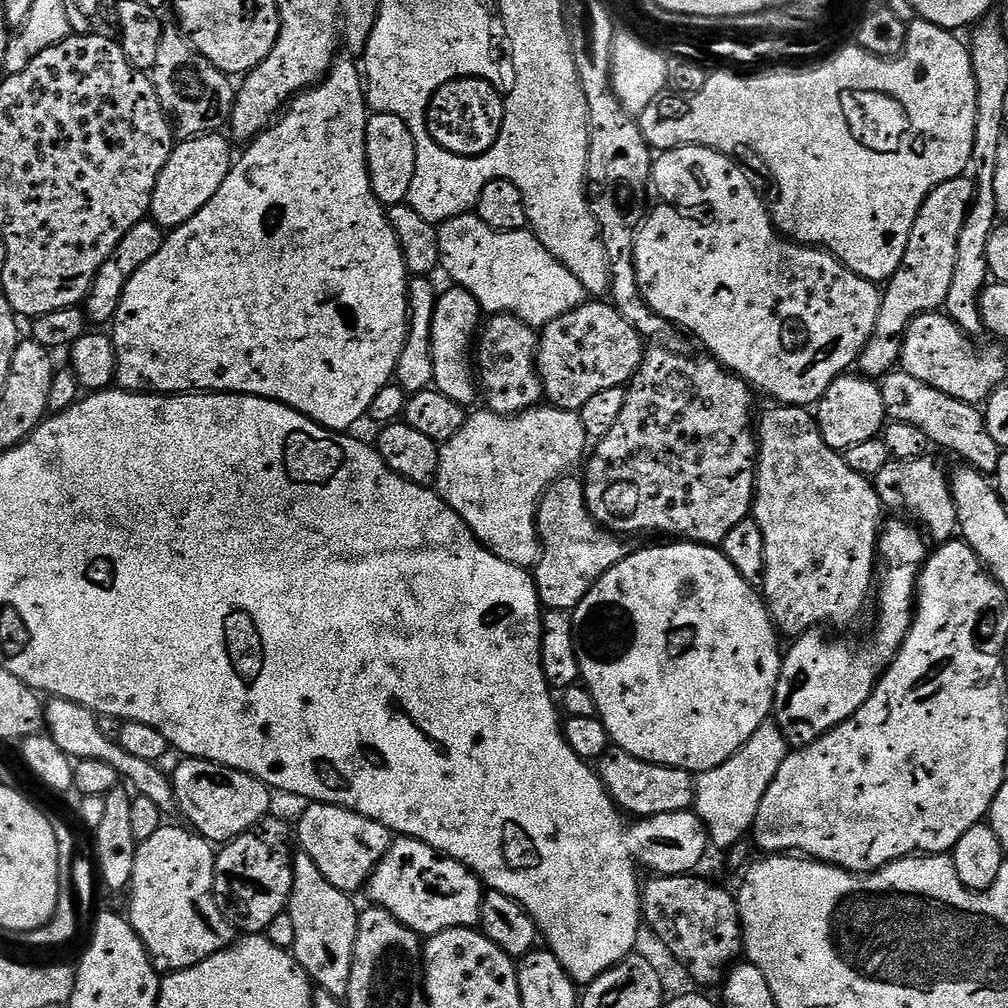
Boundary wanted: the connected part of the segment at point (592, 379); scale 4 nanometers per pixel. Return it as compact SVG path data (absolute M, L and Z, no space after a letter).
M592 298L582 306L570 310L570 314L562 314L562 318L554 318L542 329L536 345L536 369L544 387L547 403L554 408L567 412L579 412L586 401L594 398L598 390L624 388L631 381L632 375L640 369L644 360L646 341L640 337L638 330L618 314L618 310L610 302L600 298Z

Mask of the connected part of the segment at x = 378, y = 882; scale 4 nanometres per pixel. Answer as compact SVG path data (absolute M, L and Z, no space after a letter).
M402 836L393 839L388 853L378 862L368 879L367 892L375 907L386 910L417 936L427 938L451 928L476 928L485 889L462 862L441 856L426 842Z

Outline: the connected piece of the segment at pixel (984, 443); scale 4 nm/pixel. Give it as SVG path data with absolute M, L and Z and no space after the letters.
M903 370L889 372L879 381L879 385L889 421L918 426L918 430L926 433L933 445L941 444L942 447L957 452L969 468L990 474L998 466L1002 449L998 442L994 442L994 438L990 438L983 411L977 405L950 398L950 394L942 394L942 390L934 390L934 386L926 386L926 382Z

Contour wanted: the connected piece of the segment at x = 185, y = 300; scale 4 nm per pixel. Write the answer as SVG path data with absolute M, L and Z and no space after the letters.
M337 59L332 69L328 71L327 77L320 81L319 84L308 89L307 92L301 92L287 105L286 111L271 126L264 129L255 140L247 145L248 148L244 153L239 153L238 159L233 163L230 174L226 174L226 182L222 182L222 186L218 186L218 194L214 194L214 198L210 198L210 202L206 202L206 206L202 206L202 210L198 210L198 214L194 214L194 218L190 218L190 222L186 222L182 226L171 229L165 235L164 244L158 250L158 254L154 254L154 258L150 258L150 262L146 262L141 268L128 277L128 281L124 283L124 293L122 294L122 302L116 311L115 320L110 324L110 335L114 346L116 347L116 379L115 383L126 392L142 392L145 394L203 394L205 392L226 392L229 394L239 394L241 396L261 396L267 400L276 400L279 404L286 405L287 408L294 409L295 412L301 412L306 418L310 418L316 424L321 424L324 428L329 428L332 432L347 433L348 428L352 428L361 419L367 417L370 410L370 402L374 402L374 397L378 395L378 390L382 390L382 386L393 383L396 375L396 367L398 366L398 358L402 354L402 350L406 346L406 338L408 337L408 282L410 273L404 255L402 254L402 246L398 242L398 238L394 234L394 230L388 221L388 213L385 205L380 203L379 198L374 194L374 190L370 186L370 174L368 173L368 163L366 162L366 126L370 109L368 107L368 98L366 95L365 85L362 83L362 72L352 60Z

